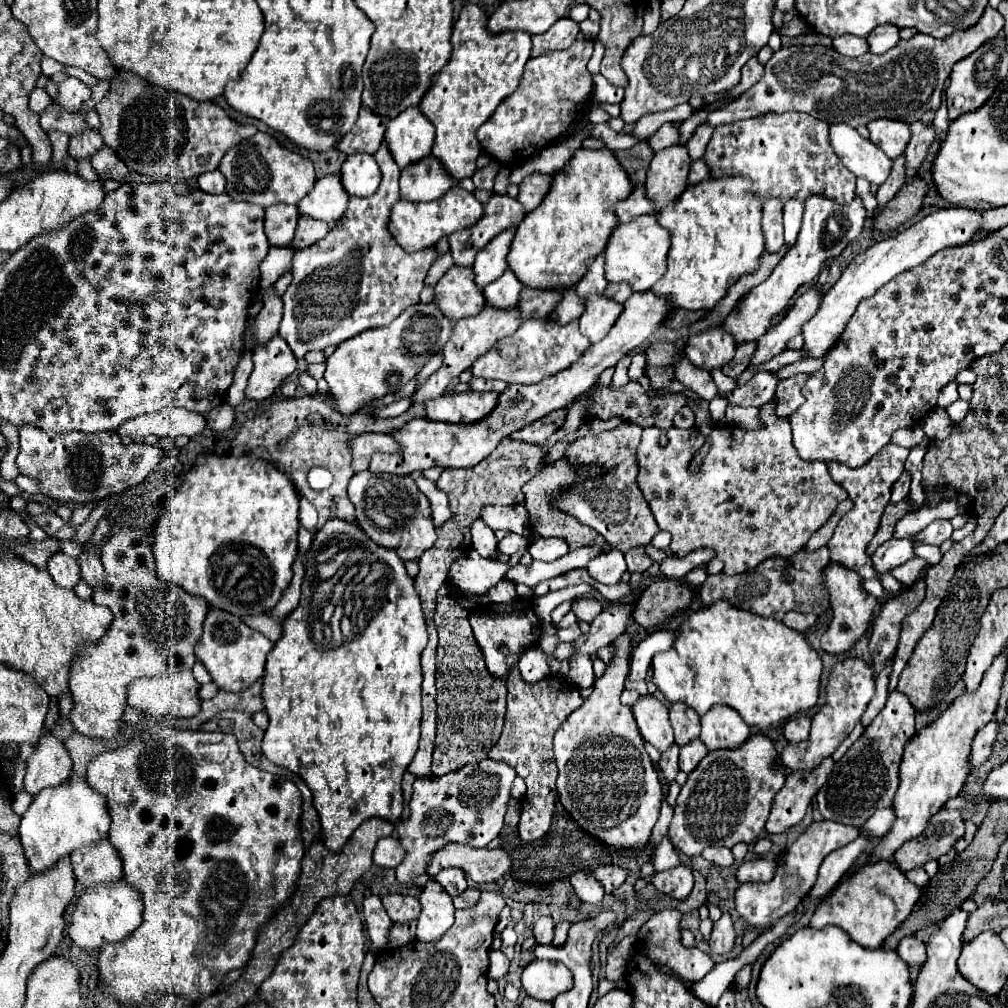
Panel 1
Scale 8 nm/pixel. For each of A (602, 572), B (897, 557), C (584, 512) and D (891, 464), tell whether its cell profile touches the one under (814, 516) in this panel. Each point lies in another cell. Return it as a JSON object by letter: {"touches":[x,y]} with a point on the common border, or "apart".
{"A":"apart","B":"apart","C":{"touches":[638,486]},"D":{"touches":[835,481]}}

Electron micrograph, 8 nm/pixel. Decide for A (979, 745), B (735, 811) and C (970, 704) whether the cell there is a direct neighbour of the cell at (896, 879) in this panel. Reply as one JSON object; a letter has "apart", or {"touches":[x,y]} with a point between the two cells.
{"A":"apart","B":"apart","C":{"touches":[880,860]}}

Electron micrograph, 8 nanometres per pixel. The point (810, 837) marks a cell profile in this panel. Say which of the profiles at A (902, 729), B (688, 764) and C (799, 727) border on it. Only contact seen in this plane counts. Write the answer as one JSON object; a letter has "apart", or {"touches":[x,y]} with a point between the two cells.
{"A":{"touches":[841,823]},"B":"apart","C":"apart"}

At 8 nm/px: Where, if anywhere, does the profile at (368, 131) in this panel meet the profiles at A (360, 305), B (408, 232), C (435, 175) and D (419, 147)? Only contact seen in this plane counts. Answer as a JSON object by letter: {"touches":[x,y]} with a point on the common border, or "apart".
{"A":{"touches":[378,148]},"B":"apart","C":"apart","D":{"touches":[384,130]}}

